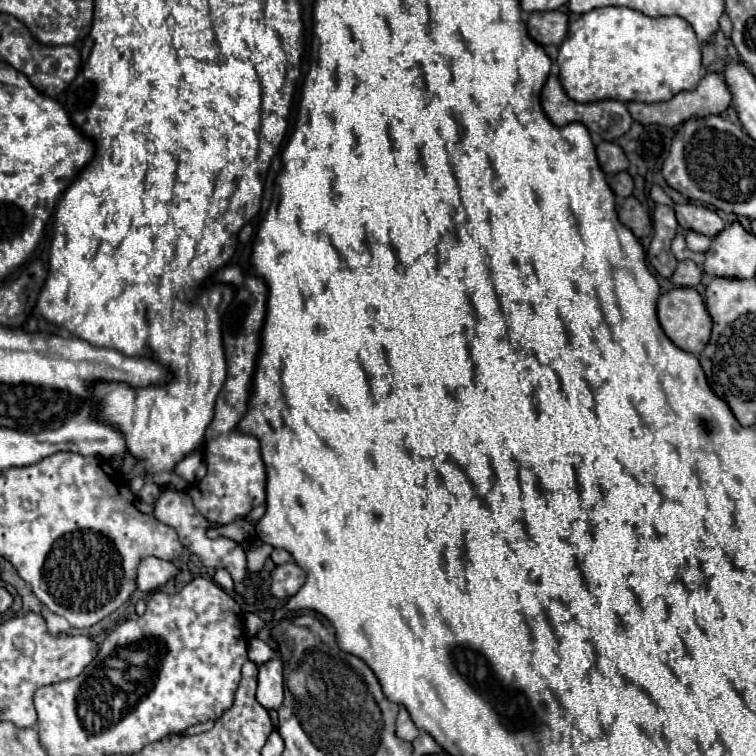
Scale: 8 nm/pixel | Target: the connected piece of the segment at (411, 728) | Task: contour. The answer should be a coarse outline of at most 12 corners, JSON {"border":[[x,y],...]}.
{"border":[[399,708],[397,736],[413,742],[419,730],[411,722],[409,712]]}

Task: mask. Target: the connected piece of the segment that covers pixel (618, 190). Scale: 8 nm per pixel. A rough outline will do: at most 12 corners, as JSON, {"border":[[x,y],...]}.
{"border":[[627,172],[609,178],[615,196],[627,198],[633,192],[633,178]]}

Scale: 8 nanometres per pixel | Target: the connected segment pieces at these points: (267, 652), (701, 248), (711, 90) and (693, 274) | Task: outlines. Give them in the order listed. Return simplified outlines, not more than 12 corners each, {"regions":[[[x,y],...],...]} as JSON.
{"regions":[[[259,638],[249,640],[249,660],[257,666],[273,658],[273,650]],[[687,232],[687,248],[705,254],[711,240],[697,232]],[[719,74],[657,104],[629,102],[639,124],[677,126],[721,114],[731,94]],[[695,262],[677,264],[669,280],[675,286],[697,286],[701,268]]]}

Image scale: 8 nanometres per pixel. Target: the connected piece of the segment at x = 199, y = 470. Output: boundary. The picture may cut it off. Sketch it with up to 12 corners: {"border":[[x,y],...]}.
{"border":[[199,452],[177,464],[175,472],[189,484],[205,476],[205,462]]}

